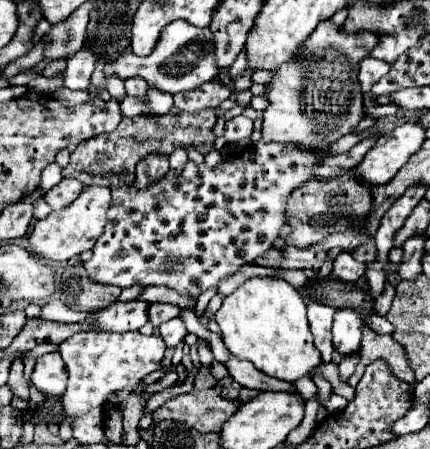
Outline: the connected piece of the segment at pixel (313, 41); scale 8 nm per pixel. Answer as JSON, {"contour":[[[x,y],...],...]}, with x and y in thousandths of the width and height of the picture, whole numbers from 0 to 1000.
{"contour":[[[772,49],[740,53],[735,67],[716,80],[716,94],[707,94],[693,107],[693,120],[660,147],[633,156],[633,178],[619,187],[619,205],[614,205],[623,236],[609,249],[609,312],[674,321],[684,330],[698,325],[698,334],[749,339],[749,330],[781,316],[791,303],[814,298],[833,281],[833,272],[851,258],[847,218],[833,183],[837,138],[860,125],[860,116],[879,102],[879,94],[884,89],[874,85],[874,76],[856,67],[805,76],[795,58],[777,58]]]}

